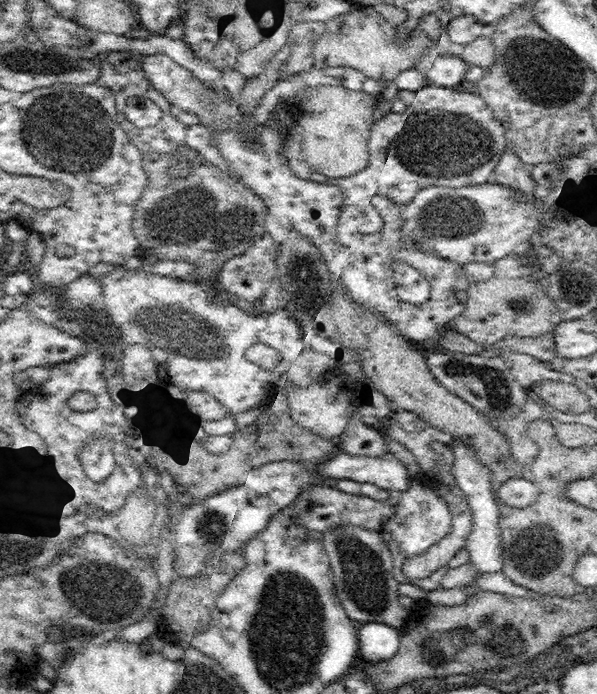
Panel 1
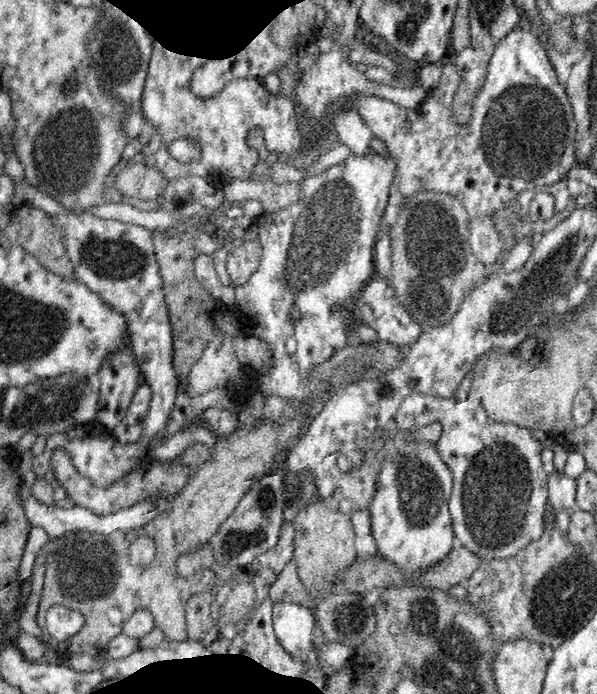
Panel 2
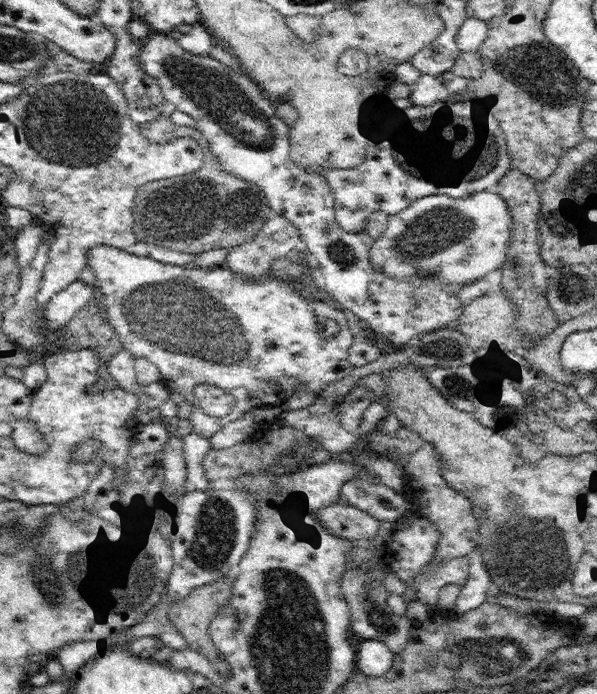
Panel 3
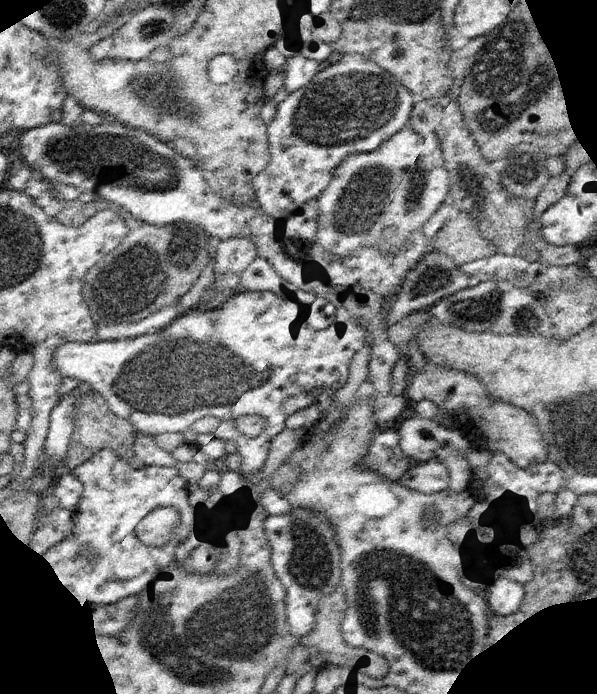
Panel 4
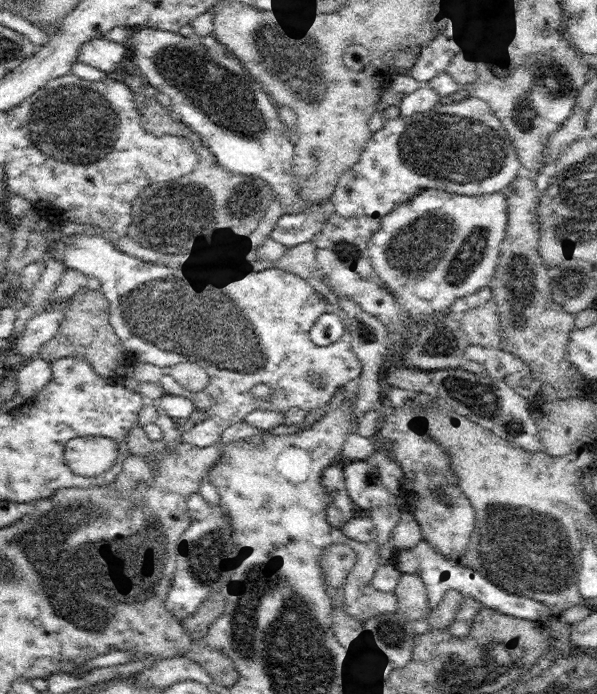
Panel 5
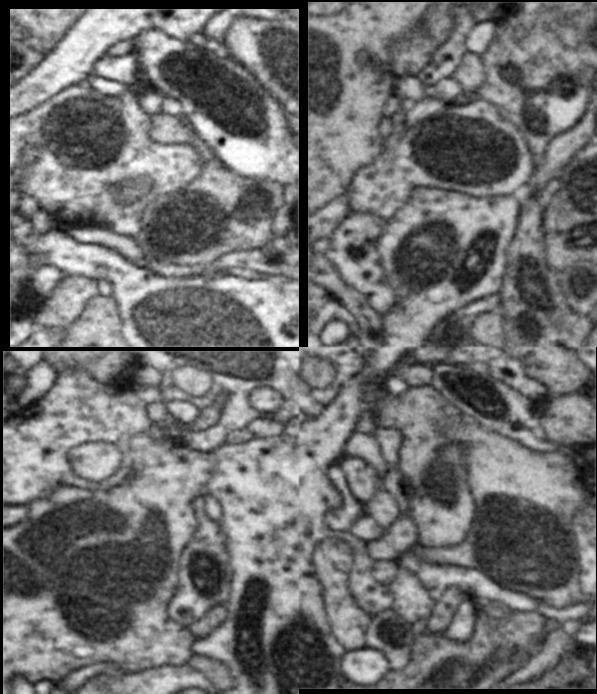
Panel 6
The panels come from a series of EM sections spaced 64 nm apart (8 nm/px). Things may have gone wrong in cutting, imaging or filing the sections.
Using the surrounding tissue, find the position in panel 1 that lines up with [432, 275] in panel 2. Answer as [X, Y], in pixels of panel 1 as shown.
[214, 218]

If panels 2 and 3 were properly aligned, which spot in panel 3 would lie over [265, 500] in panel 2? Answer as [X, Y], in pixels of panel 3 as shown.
[456, 381]

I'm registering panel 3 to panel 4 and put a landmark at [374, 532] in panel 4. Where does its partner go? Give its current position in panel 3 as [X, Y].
[282, 550]

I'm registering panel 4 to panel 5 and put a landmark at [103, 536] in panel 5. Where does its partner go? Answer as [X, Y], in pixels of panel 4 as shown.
[206, 596]

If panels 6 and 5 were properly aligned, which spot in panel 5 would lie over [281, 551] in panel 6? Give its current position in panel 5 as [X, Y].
[279, 547]

